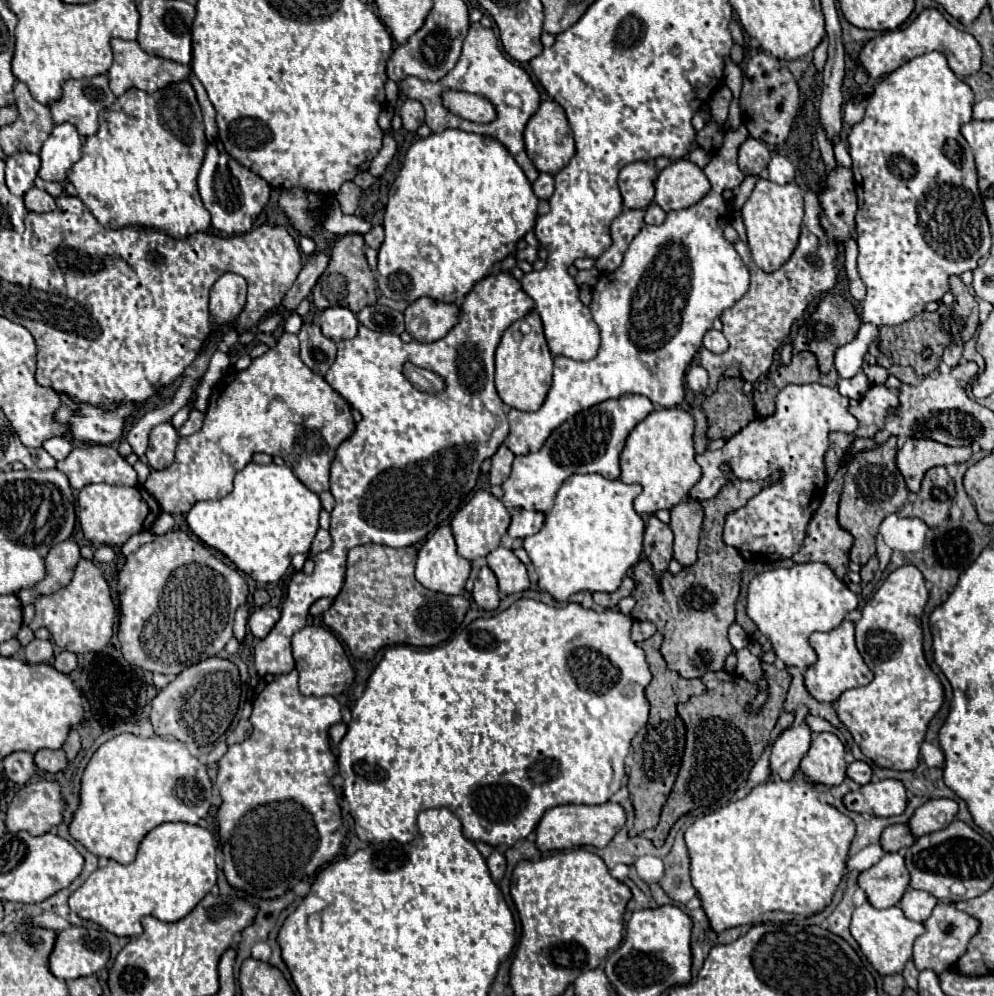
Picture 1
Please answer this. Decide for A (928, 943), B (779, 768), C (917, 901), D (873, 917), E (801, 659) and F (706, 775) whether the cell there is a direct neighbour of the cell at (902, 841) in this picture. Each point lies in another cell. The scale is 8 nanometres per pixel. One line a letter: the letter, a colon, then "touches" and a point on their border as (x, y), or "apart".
A: apart
B: apart
C: apart
D: apart
E: apart
F: apart

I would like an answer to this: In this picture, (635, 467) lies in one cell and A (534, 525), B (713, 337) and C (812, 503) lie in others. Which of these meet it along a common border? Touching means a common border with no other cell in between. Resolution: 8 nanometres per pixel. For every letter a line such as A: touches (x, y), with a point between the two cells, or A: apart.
A: apart
B: apart
C: touches (701, 473)

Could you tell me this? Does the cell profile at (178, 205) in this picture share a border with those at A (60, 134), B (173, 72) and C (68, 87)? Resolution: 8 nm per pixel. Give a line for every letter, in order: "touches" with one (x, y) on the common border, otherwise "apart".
A: touches (76, 161)
B: touches (151, 92)
C: touches (98, 118)

